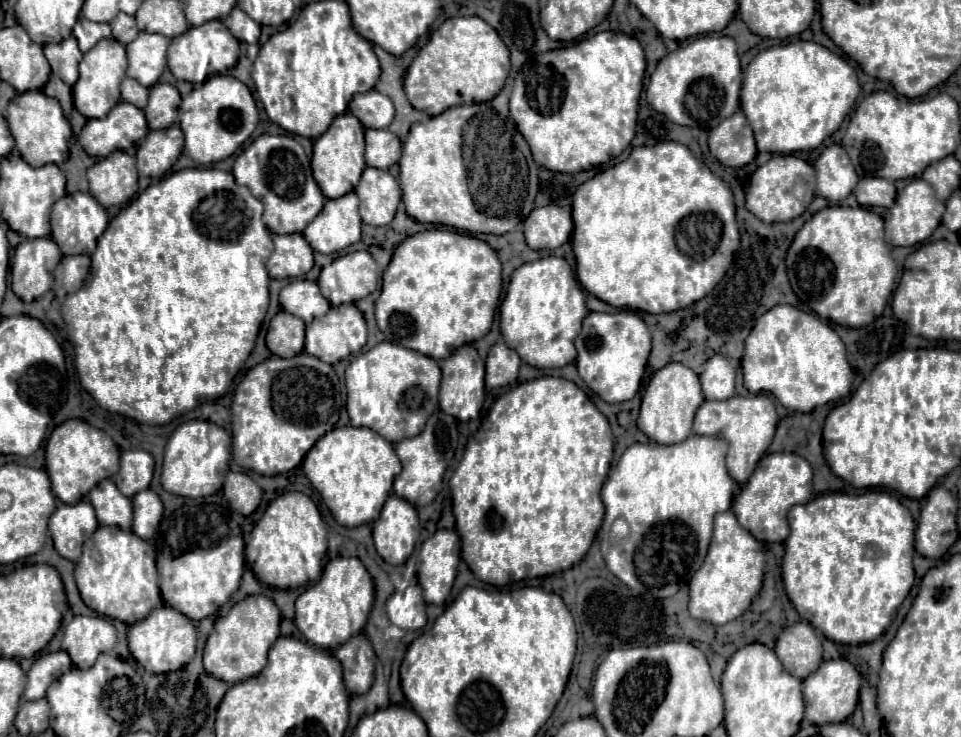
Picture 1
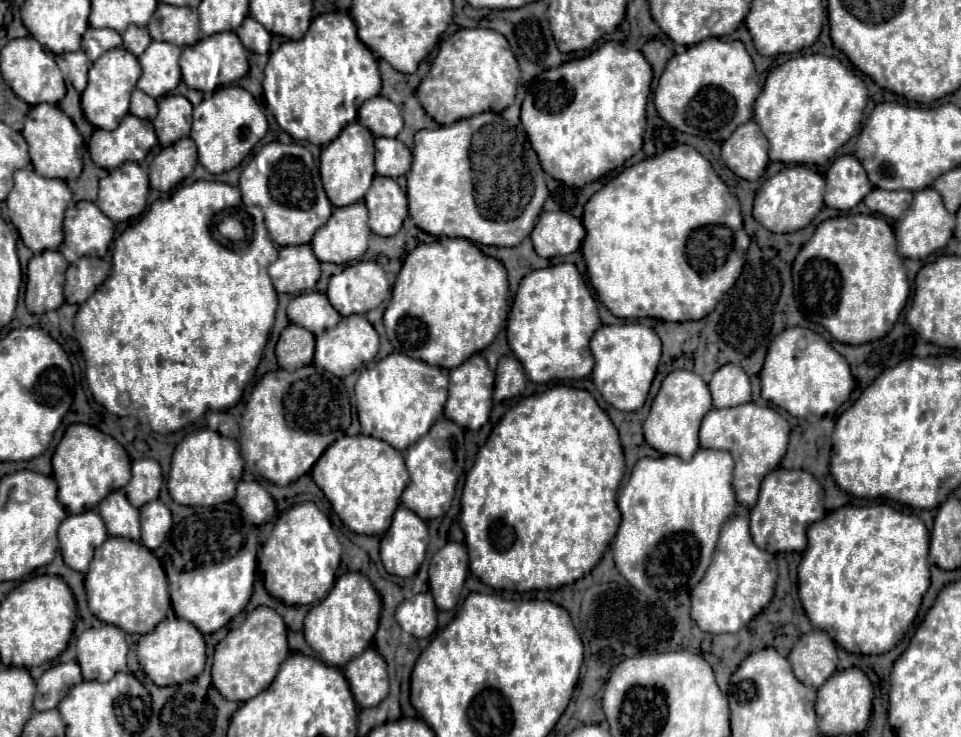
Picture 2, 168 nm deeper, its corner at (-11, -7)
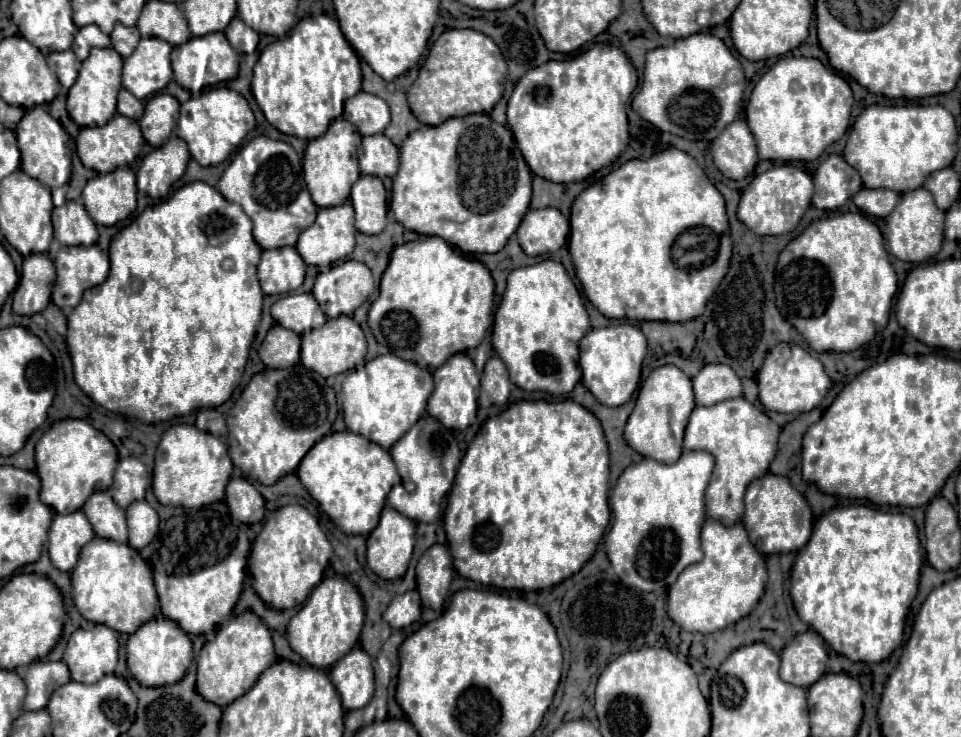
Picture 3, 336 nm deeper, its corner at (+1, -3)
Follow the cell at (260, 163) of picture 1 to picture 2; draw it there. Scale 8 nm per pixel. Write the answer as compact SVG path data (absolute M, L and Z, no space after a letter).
M271 142L263 146L241 172L239 190L247 206L261 206L265 212L265 226L279 246L309 244L317 228L333 214L333 206L321 184L319 168L311 152L301 144Z

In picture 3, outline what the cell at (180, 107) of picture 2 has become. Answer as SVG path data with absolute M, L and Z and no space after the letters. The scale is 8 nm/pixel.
M159 92L147 102L139 126L145 140L151 146L157 148L165 144L165 140L171 136L173 128L177 126L177 112L179 112L179 102L167 92Z

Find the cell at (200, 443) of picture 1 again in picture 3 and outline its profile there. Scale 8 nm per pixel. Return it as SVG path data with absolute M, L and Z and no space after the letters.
M175 424L163 434L155 452L153 492L165 506L201 508L223 500L231 472L233 462L227 454L227 444L221 438L201 432L189 424Z

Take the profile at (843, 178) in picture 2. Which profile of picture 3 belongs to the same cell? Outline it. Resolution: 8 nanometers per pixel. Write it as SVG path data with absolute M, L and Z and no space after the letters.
M829 156L823 160L813 174L813 184L813 206L819 210L841 208L863 186L857 170L851 168L841 156Z

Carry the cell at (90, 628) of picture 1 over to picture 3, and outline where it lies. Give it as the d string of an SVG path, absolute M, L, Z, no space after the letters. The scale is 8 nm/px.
M97 624L91 630L79 628L71 634L63 662L69 666L71 680L93 684L117 666L117 632Z

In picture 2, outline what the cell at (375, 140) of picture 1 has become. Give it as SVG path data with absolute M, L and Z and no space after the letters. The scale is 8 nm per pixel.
M375 138L375 172L379 176L399 178L411 168L411 150L397 138Z

